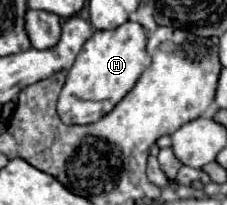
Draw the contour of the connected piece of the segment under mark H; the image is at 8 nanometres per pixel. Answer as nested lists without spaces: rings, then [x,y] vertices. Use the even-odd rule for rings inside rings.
[[[126,22],[116,30],[96,30],[66,74],[66,84],[58,98],[58,116],[64,124],[92,124],[100,120],[134,88],[148,64],[146,32],[138,22]]]

